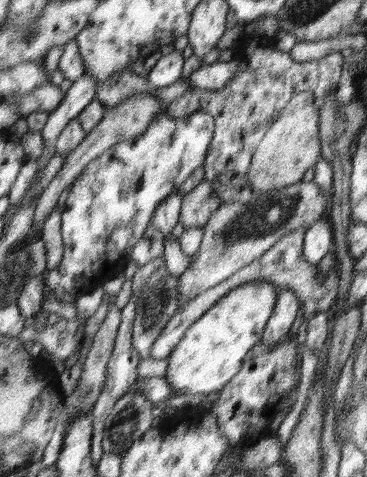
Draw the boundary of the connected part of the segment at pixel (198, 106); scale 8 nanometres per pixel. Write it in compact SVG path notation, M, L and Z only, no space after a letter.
M243 33L227 58L236 61L239 67L235 77L226 86L220 90L186 93L167 105L167 113L177 119L194 113L212 116L214 134L202 165L205 180L210 182L212 192L216 192L216 198L223 203L248 203L254 197L248 172L256 147L260 146L284 105L296 93L315 92L316 105L322 107L330 95L329 87L337 86L340 80L343 57L337 51L320 60L294 61L289 52L274 48L272 37Z

